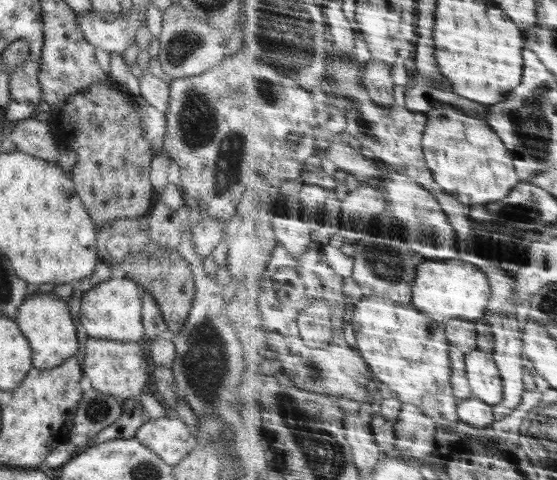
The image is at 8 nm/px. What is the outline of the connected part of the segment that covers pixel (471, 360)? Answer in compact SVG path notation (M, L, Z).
M480 348L468 353L467 371L476 397L494 406L504 402L504 377L495 355L490 355Z

